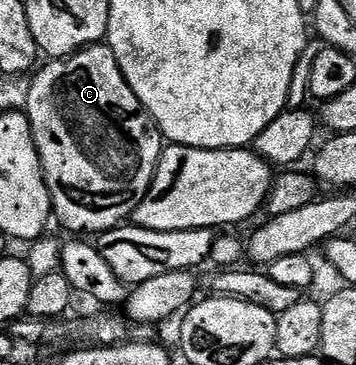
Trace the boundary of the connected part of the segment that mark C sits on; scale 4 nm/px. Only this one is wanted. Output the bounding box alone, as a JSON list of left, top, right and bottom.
[25,44,165,236]

